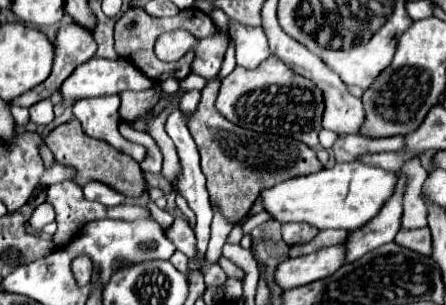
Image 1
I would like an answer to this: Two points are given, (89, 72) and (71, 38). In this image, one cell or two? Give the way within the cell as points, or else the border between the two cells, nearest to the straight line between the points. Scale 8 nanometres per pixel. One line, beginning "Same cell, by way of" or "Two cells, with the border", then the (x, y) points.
Two cells, with the border (59, 91), (65, 79), (68, 79), (73, 74), (73, 71), (77, 70), (77, 67), (89, 62), (95, 56)

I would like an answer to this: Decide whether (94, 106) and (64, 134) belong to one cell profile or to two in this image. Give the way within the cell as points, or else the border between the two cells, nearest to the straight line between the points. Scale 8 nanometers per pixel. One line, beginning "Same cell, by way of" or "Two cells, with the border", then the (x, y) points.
Two cells, with the border (74, 116), (81, 122), (83, 131), (89, 137), (102, 139), (110, 143), (115, 149), (118, 149), (121, 153), (126, 153), (140, 164)

